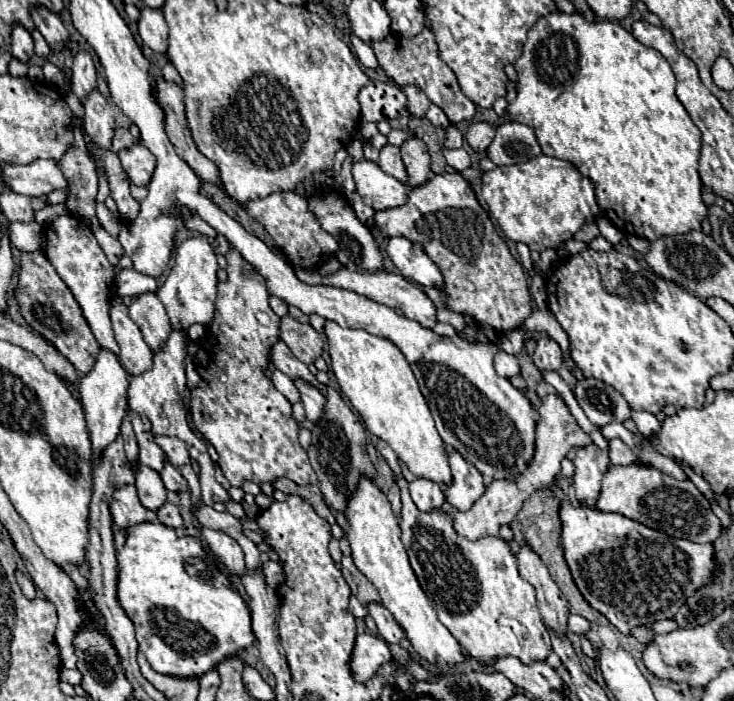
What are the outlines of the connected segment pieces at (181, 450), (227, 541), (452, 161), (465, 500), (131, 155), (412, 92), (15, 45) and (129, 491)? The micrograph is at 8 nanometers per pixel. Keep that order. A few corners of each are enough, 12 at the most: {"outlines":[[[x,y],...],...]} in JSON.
{"outlines":[[[155,437],[171,465],[189,463],[189,449],[177,437]],[[203,529],[201,535],[229,569],[245,573],[245,557],[235,539]],[[443,149],[443,155],[455,171],[471,165],[465,149]],[[457,449],[447,453],[445,501],[469,511],[485,493],[483,477]],[[145,145],[121,149],[123,171],[133,185],[149,185],[155,157]],[[417,85],[403,87],[411,115],[425,117],[429,97]],[[23,25],[11,33],[11,55],[29,61],[33,39]],[[135,485],[115,489],[109,509],[121,529],[157,521]]]}

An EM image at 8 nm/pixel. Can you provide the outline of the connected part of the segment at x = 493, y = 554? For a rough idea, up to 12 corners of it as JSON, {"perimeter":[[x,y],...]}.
{"perimeter":[[401,477],[401,541],[439,621],[485,665],[551,651],[501,537],[467,541]]}

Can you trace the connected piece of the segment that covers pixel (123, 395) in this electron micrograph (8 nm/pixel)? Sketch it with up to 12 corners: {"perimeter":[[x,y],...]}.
{"perimeter":[[105,349],[79,381],[93,463],[119,435],[127,371]]}

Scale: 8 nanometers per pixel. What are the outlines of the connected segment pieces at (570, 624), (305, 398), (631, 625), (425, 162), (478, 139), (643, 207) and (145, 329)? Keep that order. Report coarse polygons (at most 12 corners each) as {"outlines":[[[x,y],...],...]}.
{"outlines":[[[569,613],[567,633],[583,635],[589,631],[589,621]],[[295,379],[307,419],[321,417],[325,395],[309,381]],[[561,503],[587,603],[623,635],[673,619],[713,545]],[[409,137],[401,157],[407,185],[419,187],[429,179],[429,153],[421,139]],[[475,123],[467,141],[477,153],[487,151],[495,133],[489,123]],[[549,13],[511,121],[621,233],[701,231],[701,131],[619,23]],[[143,293],[129,305],[145,343],[157,351],[171,333],[157,293]]]}

